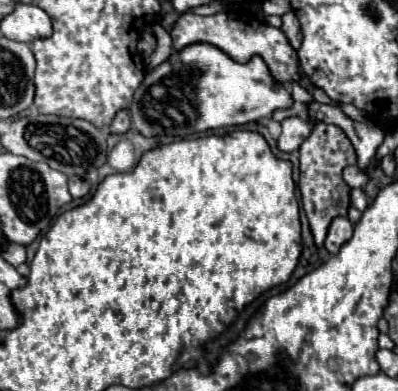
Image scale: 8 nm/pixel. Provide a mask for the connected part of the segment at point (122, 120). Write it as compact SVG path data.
M127 109L119 111L111 123L111 133L125 133L131 127L131 115Z

